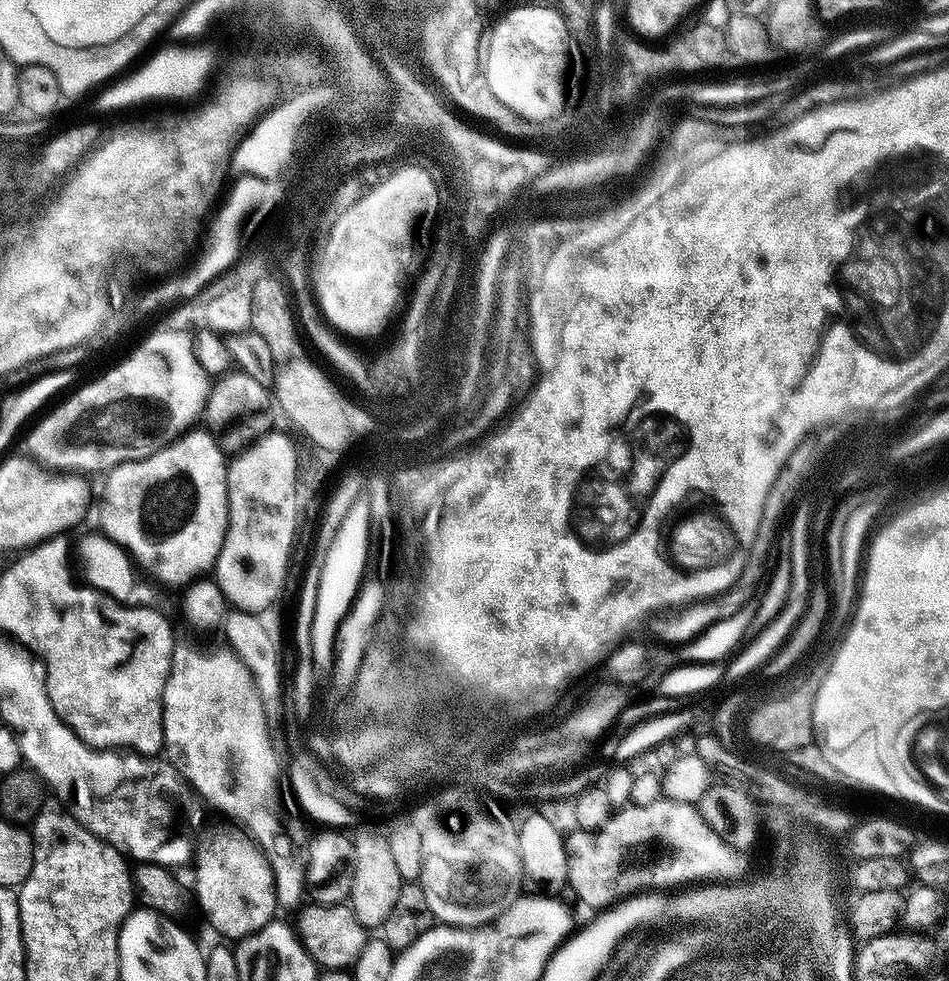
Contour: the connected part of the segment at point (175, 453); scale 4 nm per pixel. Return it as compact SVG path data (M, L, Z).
M189 430L177 440L141 460L119 464L107 473L104 484L104 509L100 512L102 532L120 544L141 569L146 569L163 585L189 582L215 569L216 559L228 529L228 466L226 455L213 433Z

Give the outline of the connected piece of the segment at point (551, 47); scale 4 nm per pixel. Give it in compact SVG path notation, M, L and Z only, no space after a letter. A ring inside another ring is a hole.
M524 4L521 8L512 8L493 28L487 29L482 40L482 71L486 82L492 82L498 102L506 102L507 111L524 112L525 115L547 116L559 105L560 72L570 72L564 65L564 25L565 19L555 8L540 4Z

